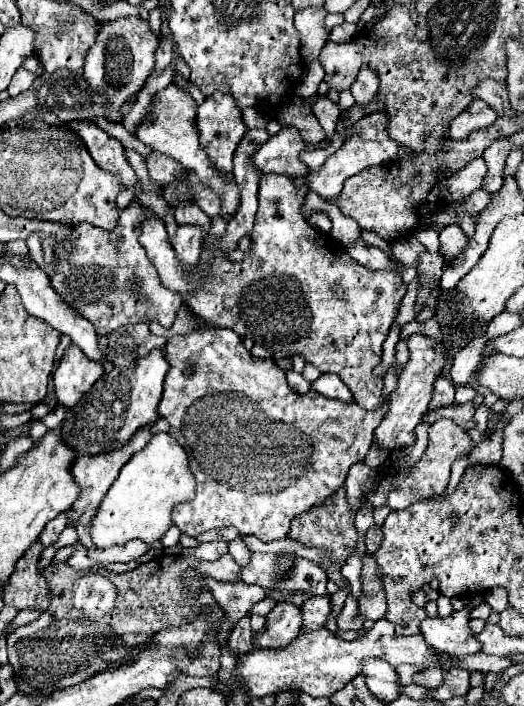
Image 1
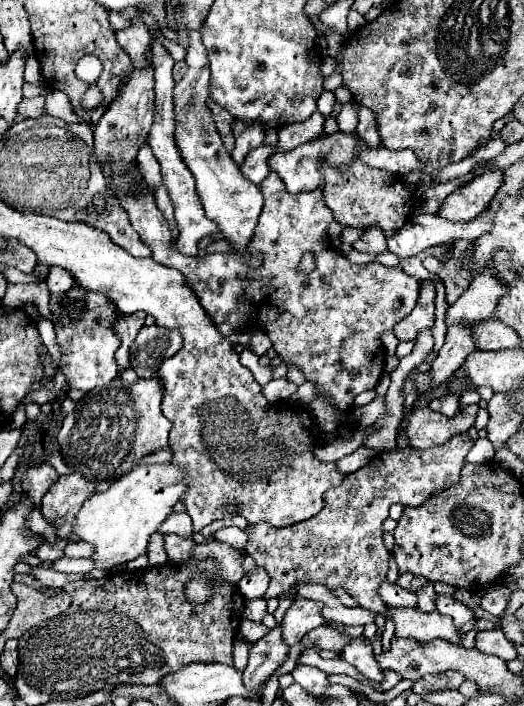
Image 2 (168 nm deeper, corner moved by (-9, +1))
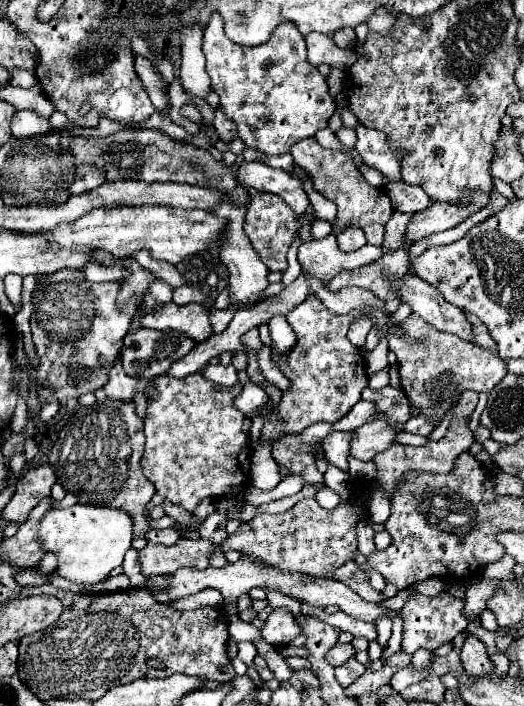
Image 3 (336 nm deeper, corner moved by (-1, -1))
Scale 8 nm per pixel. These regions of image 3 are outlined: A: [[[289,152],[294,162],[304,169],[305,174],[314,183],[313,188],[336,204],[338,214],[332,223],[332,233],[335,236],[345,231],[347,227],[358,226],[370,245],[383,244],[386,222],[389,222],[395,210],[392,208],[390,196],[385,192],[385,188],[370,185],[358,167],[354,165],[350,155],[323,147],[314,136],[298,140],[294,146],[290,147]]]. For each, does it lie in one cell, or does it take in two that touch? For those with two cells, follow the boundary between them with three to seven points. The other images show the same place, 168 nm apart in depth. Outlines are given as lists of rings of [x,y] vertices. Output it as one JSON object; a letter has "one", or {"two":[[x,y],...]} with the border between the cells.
{"A":"one"}

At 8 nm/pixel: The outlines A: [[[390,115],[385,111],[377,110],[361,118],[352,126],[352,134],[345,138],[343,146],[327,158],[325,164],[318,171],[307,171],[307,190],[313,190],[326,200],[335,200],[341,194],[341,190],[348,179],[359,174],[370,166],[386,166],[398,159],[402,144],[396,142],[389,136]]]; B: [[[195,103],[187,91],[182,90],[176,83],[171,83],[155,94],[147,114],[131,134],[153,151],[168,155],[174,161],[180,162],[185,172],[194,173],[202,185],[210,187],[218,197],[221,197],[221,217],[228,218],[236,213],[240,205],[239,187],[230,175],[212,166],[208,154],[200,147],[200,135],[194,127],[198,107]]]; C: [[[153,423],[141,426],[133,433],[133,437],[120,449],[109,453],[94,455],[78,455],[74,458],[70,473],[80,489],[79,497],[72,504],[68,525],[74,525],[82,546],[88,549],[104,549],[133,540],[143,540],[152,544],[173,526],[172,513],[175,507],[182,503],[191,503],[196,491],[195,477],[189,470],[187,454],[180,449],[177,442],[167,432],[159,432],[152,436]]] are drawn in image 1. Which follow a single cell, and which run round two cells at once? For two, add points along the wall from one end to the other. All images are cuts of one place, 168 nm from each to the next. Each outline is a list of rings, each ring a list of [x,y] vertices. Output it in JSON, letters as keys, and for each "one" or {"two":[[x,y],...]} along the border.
{"A":"one","B":"one","C":{"two":[[152,437],[120,468],[97,506],[97,511],[89,523],[89,536],[98,548]]}}

